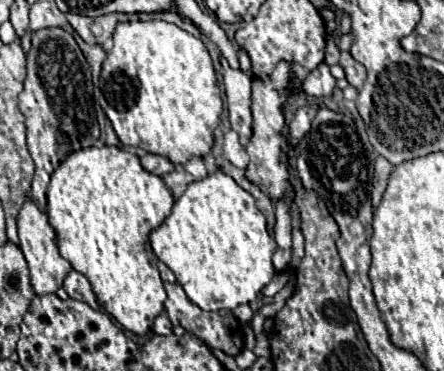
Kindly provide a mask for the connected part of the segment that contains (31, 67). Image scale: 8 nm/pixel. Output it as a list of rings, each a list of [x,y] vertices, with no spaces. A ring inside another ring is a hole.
[[[56,27],[34,33],[32,49],[28,53],[28,77],[24,81],[24,91],[18,97],[18,105],[26,117],[28,151],[36,165],[30,197],[42,211],[46,211],[46,189],[52,171],[66,159],[66,155],[94,147],[100,137],[92,101],[90,67],[68,31]]]

